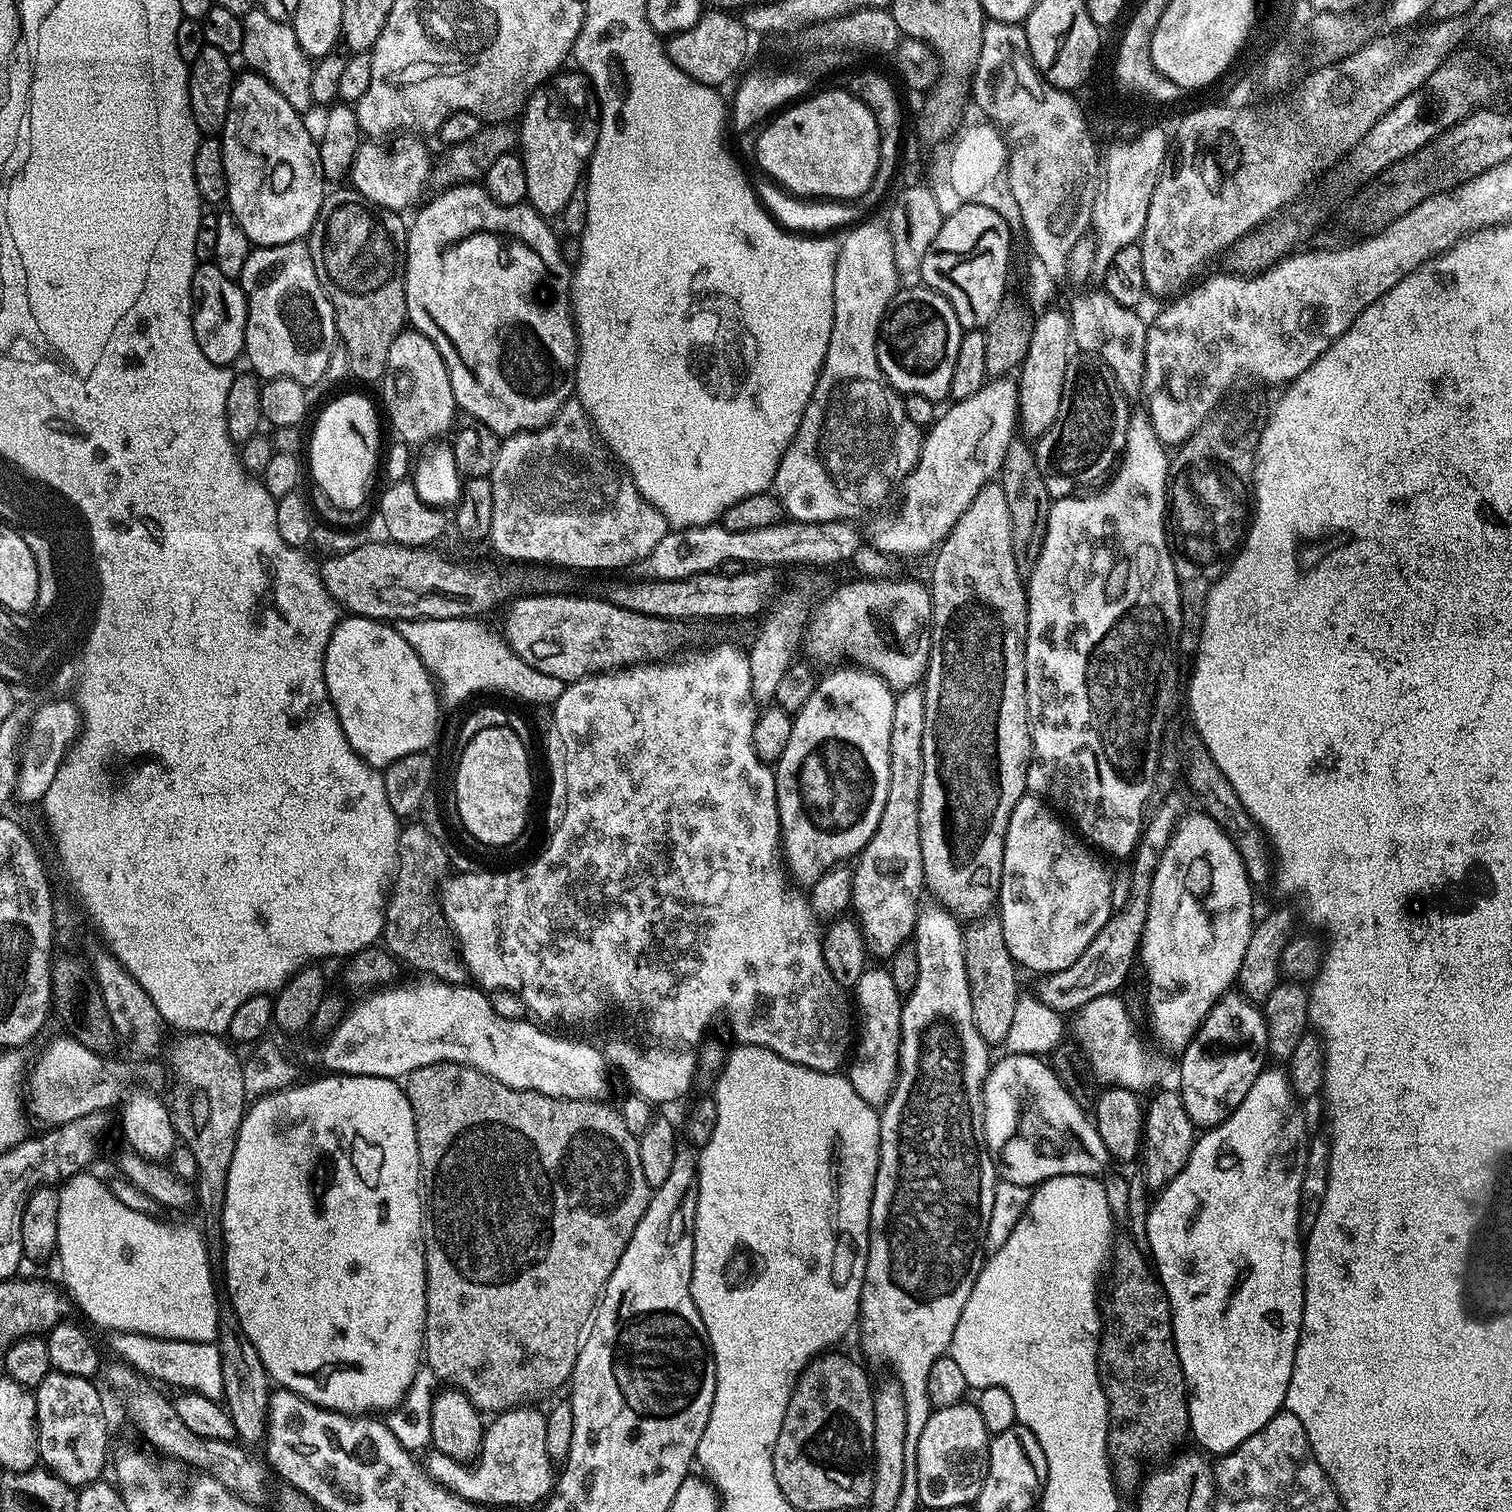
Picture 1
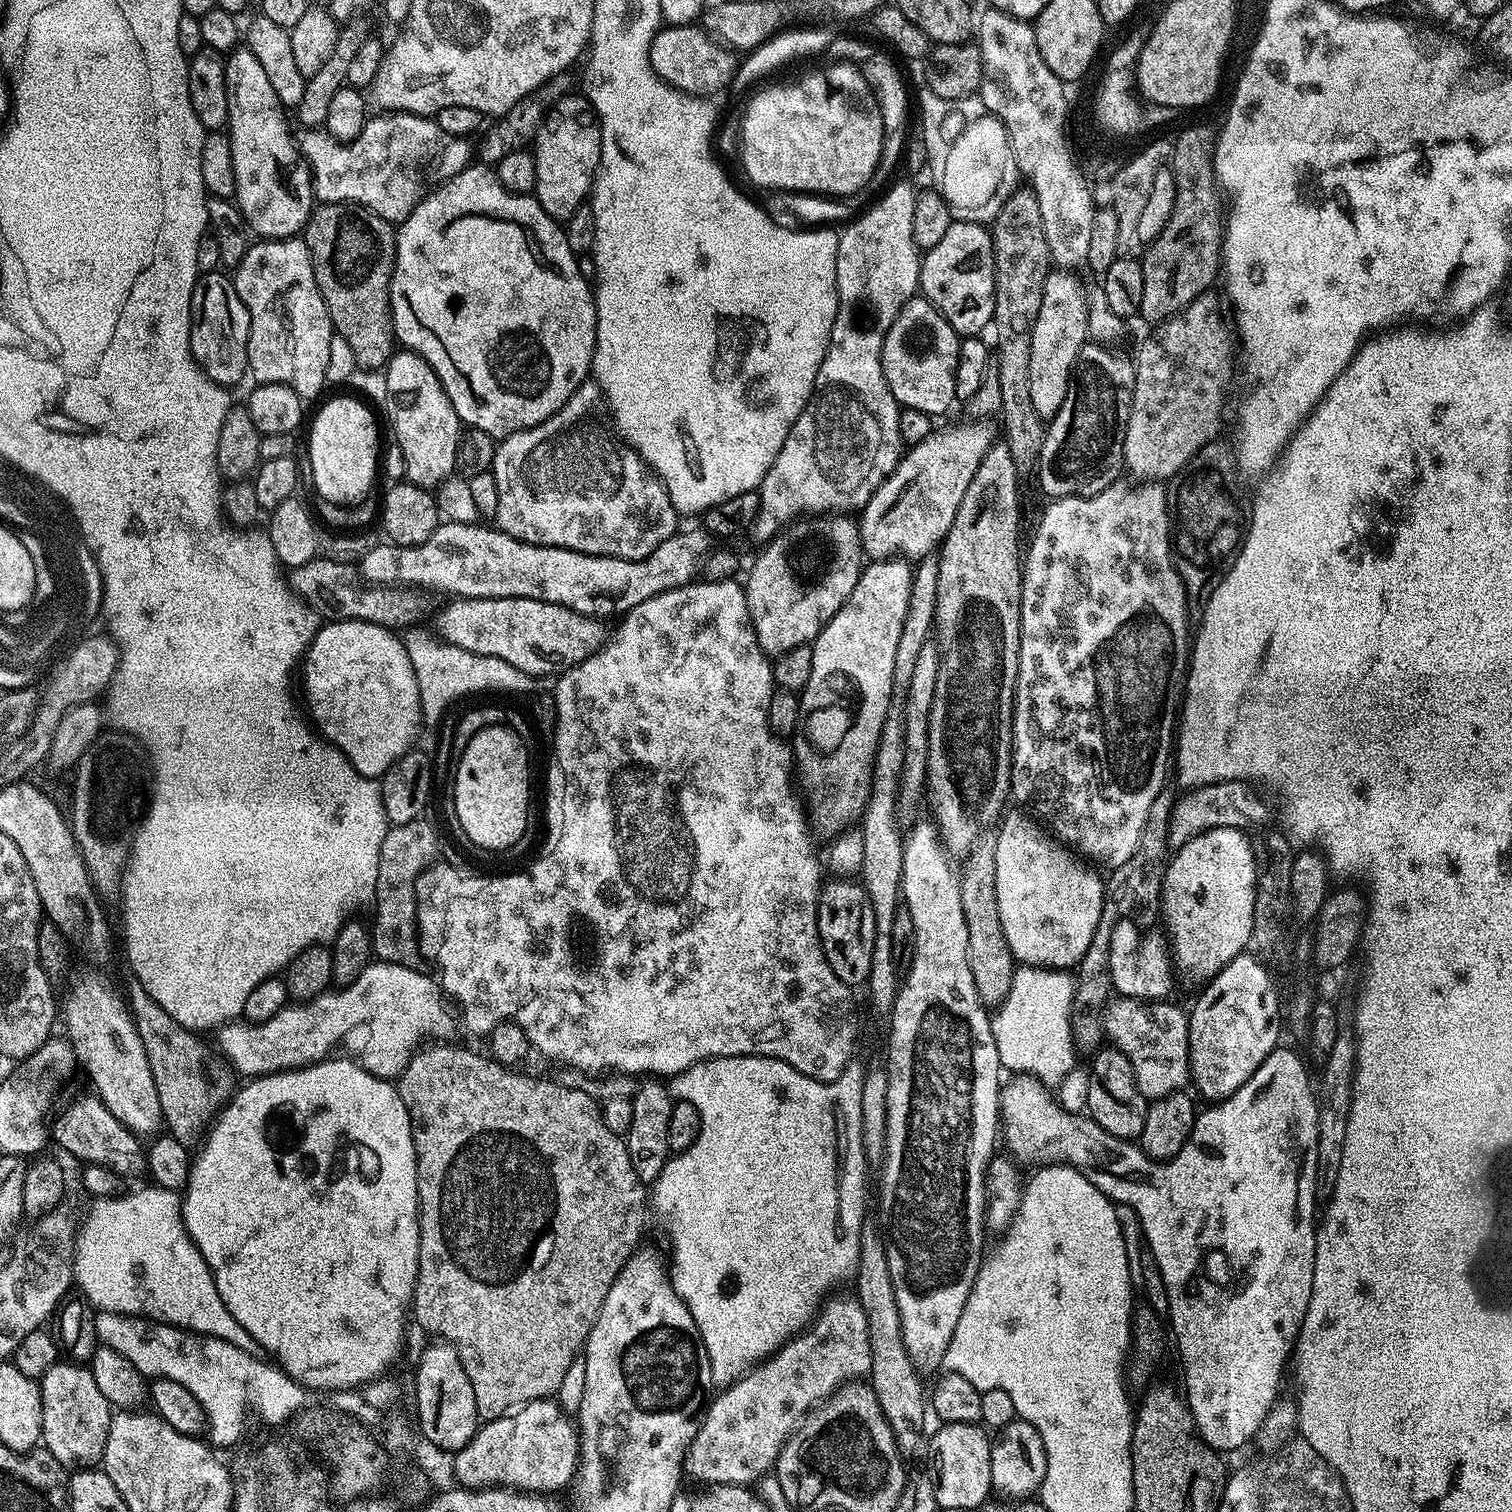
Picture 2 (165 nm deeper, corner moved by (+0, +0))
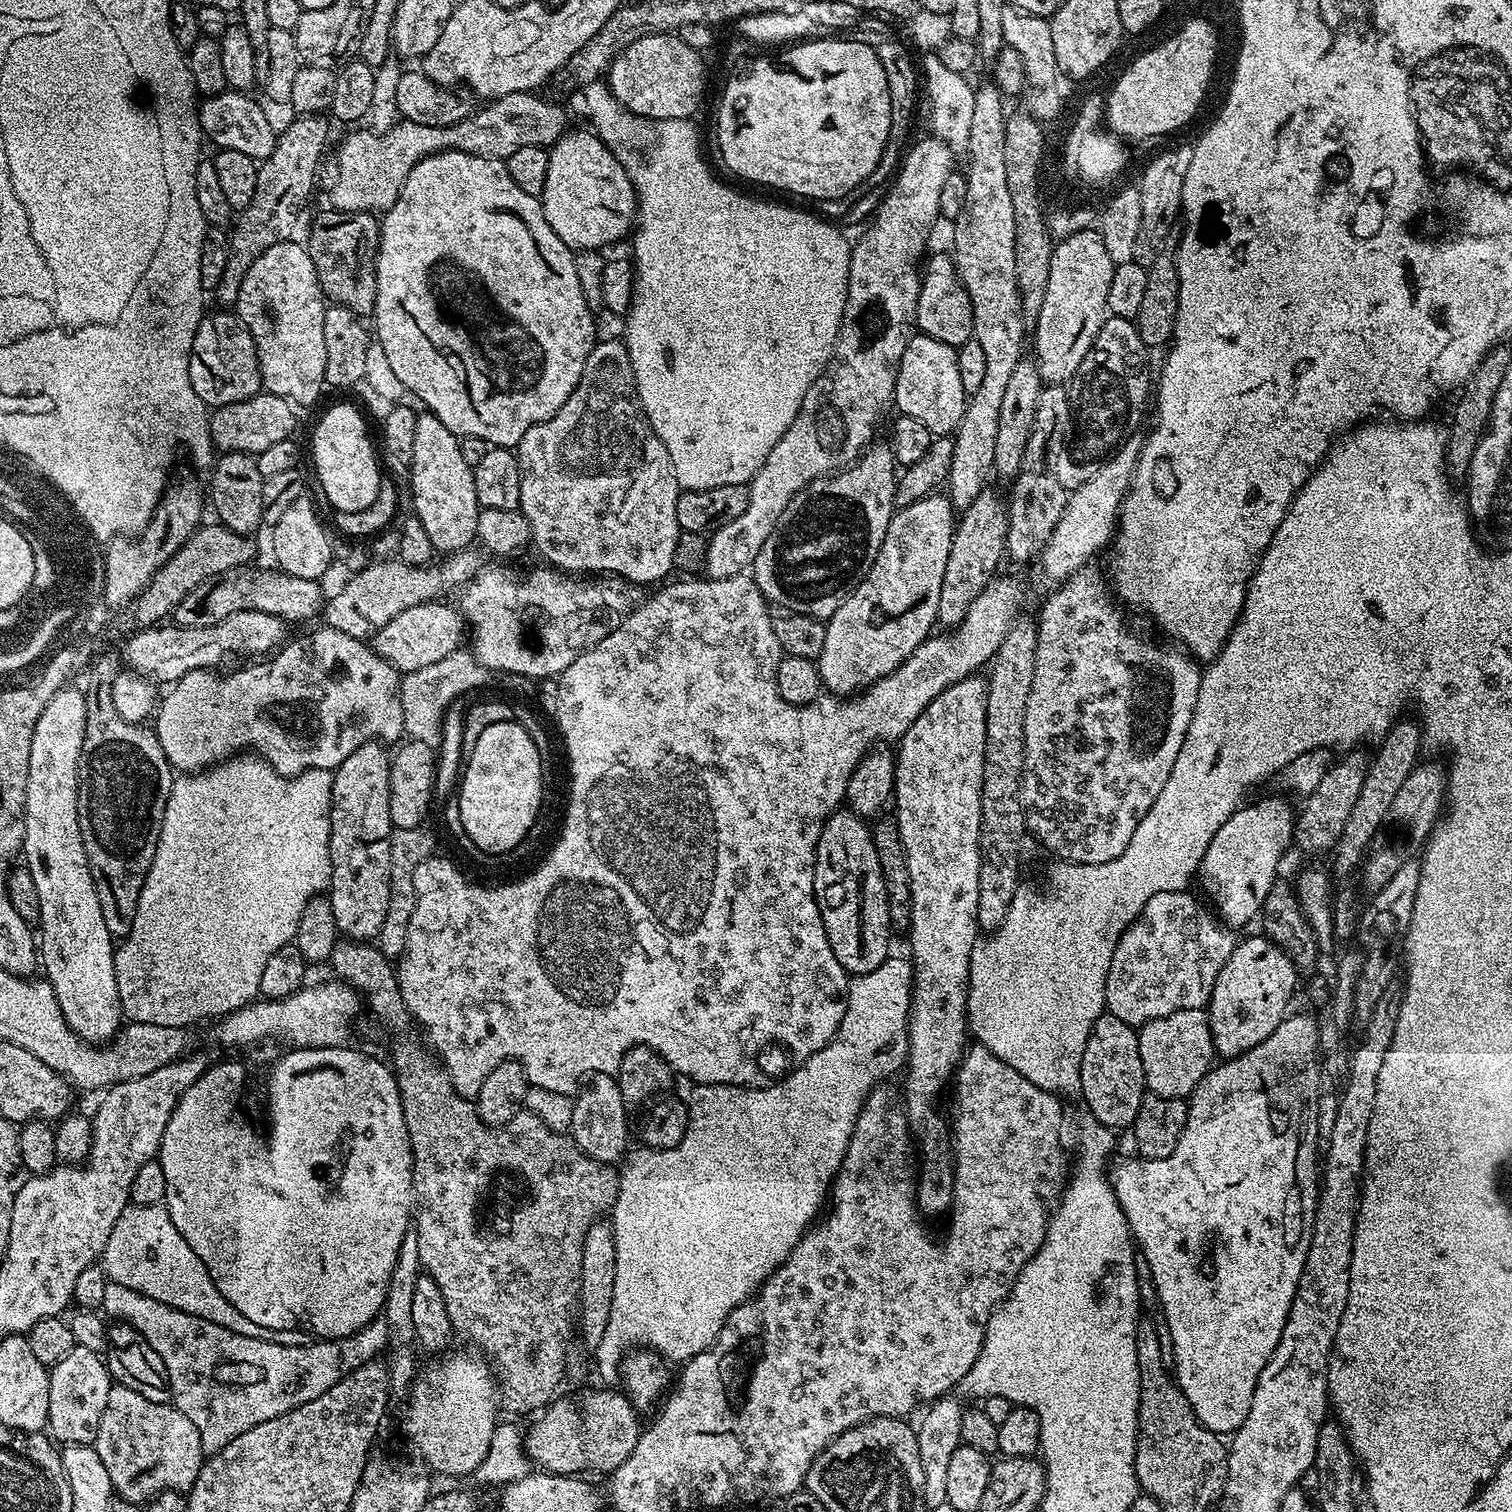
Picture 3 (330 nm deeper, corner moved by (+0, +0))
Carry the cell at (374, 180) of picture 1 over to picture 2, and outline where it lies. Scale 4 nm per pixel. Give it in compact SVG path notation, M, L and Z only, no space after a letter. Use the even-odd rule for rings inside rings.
M393 112L373 115L366 122L362 134L353 140L338 140L327 130L322 130L319 136L308 140L308 148L301 148L300 155L312 152L312 160L308 163L312 170L312 190L317 201L326 204L351 204L367 208L389 222L402 222L426 195L429 187L428 179L436 172L436 180L443 182L452 176L457 176L462 169L469 167L474 160L474 144L467 135L455 136L442 130L435 119L426 116L416 116L413 112Z

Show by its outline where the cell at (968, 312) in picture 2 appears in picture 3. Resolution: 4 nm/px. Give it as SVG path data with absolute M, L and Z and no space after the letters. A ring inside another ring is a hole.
M947 251L936 252L931 256L932 253L922 268L914 324L923 335L938 338L938 342L946 342L950 347L957 349L973 339L974 314L970 294L966 294L966 286L956 272L956 262Z

